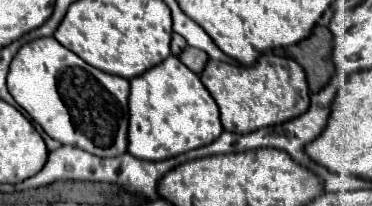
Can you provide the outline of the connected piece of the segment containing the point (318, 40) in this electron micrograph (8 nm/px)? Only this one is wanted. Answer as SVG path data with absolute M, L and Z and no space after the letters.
M316 26L306 40L286 48L286 54L306 70L312 94L320 92L336 76L332 46L334 34L330 32L330 28Z

